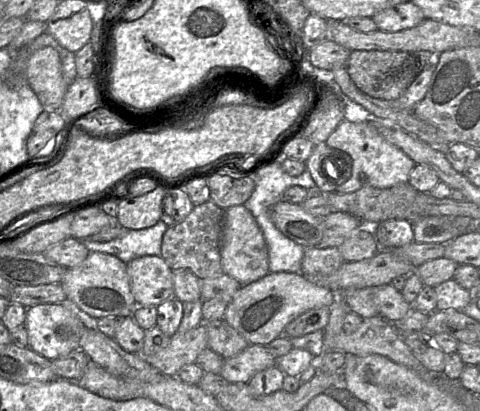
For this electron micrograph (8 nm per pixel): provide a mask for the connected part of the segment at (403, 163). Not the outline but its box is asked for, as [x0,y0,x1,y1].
[325,120,415,194]

